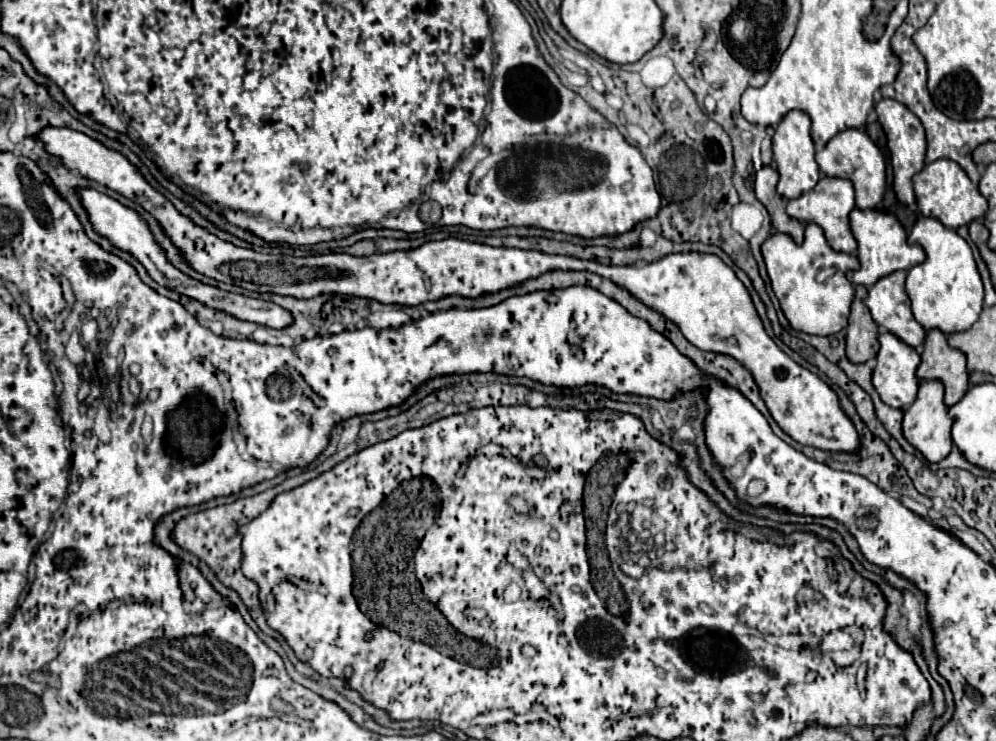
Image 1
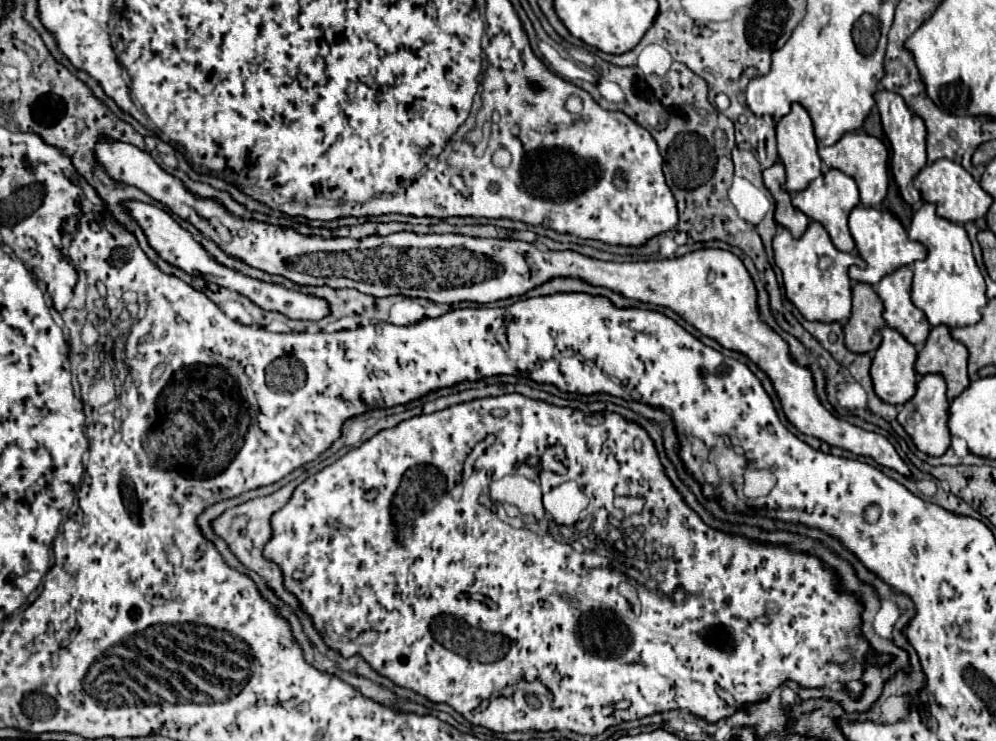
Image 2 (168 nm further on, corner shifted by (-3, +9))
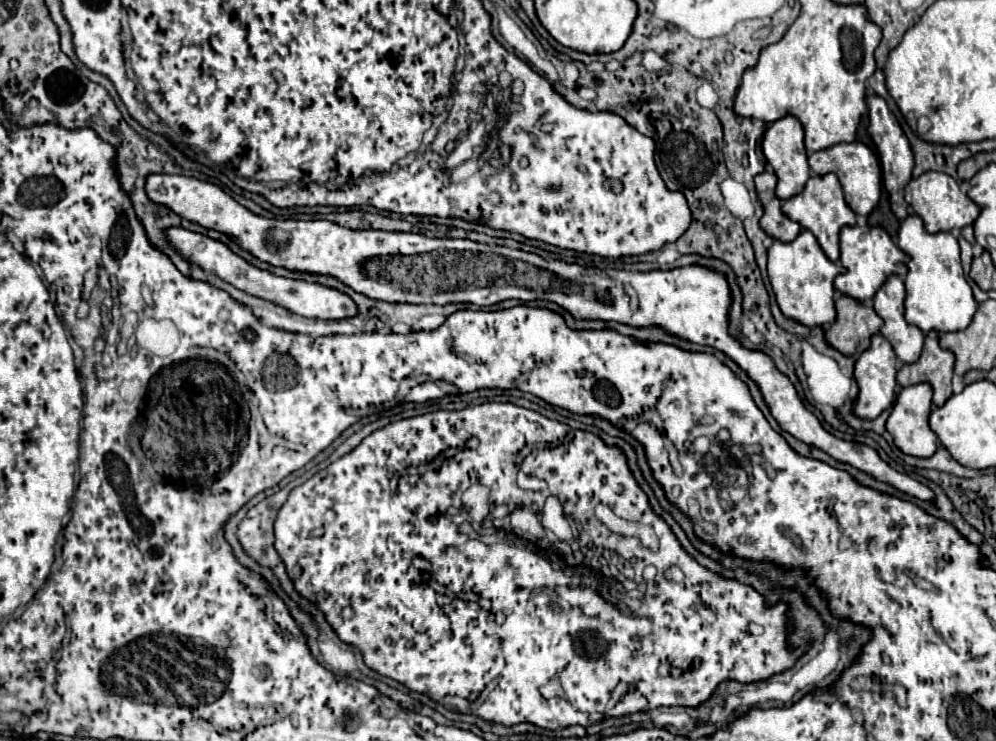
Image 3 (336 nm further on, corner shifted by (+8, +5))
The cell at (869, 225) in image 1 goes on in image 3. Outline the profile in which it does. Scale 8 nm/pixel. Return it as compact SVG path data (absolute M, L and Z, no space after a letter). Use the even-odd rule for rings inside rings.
M846 225L840 231L840 263L846 267L844 283L838 283L838 291L844 295L850 295L858 301L874 297L874 293L880 289L880 285L890 275L904 277L908 273L908 261L910 257L894 245L890 235L882 227L860 227L860 225Z

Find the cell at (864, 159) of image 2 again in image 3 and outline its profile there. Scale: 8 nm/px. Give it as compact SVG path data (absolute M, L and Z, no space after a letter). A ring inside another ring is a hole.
M860 141L838 143L824 151L810 153L808 163L816 175L836 173L838 181L842 183L846 203L856 215L868 215L876 207L882 191L880 163L877 154L872 149L868 149L864 143L860 143Z

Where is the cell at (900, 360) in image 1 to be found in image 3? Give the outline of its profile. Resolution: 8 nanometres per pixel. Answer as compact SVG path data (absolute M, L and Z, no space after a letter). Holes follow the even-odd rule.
M880 333L872 335L872 345L858 357L856 361L856 369L854 369L854 377L856 383L860 387L858 393L858 401L854 405L854 413L862 419L876 419L884 409L888 409L894 401L896 395L896 369L898 367L898 357L890 345L890 341L886 337L882 337Z

